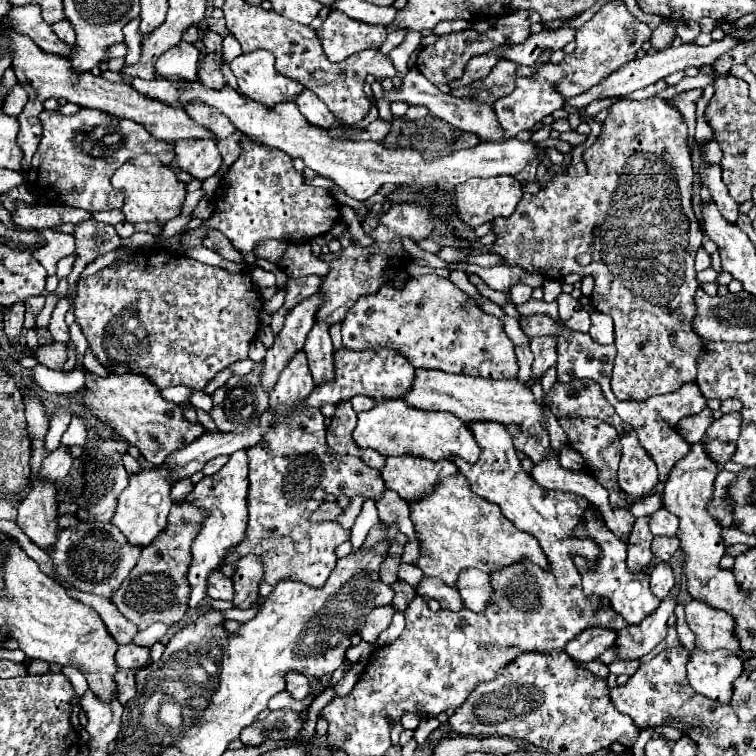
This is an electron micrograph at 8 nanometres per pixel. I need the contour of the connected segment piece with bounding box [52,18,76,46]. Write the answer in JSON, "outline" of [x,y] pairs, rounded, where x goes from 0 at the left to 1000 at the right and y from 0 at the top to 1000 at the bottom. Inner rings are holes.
{"outline":[[[85,24],[85,26],[79,26],[79,29],[74,29],[74,32],[69,32],[69,40],[77,45],[77,50],[79,53],[85,53],[87,58],[98,58],[101,56],[101,45],[98,45],[98,37],[95,37],[95,32]]]}

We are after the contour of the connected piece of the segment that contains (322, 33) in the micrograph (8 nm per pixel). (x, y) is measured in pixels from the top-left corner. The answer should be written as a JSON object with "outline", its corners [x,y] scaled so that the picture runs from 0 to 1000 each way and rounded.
{"outline":[[[439,13],[429,32],[421,37],[421,48],[431,74],[439,82],[452,82],[468,69],[489,63],[500,66],[511,53],[513,40],[505,32],[481,32]]]}

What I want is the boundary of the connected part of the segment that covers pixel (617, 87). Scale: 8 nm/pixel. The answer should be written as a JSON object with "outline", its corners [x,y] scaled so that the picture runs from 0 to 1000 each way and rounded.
{"outline":[[[959,46],[952,56],[942,56],[939,61],[931,61],[931,63],[926,63],[923,58],[902,58],[902,61],[897,61],[897,63],[878,63],[878,66],[868,69],[865,74],[841,77],[841,79],[825,85],[825,90],[817,90],[815,95],[810,95],[810,101],[804,101],[799,108],[788,111],[788,116],[780,116],[778,122],[770,122],[770,124],[762,127],[762,130],[749,132],[749,138],[762,140],[762,143],[772,143],[772,140],[778,140],[783,132],[791,132],[791,130],[817,130],[817,127],[831,127],[833,122],[847,119],[847,116],[852,116],[852,114],[857,114],[857,111],[865,111],[865,108],[870,108],[873,103],[886,101],[889,95],[905,93],[907,87],[921,87],[921,90],[929,90],[929,87],[934,87],[934,85],[939,87],[939,85],[944,85],[958,69],[968,66],[971,61],[976,61],[979,57],[979,52],[967,46]]]}

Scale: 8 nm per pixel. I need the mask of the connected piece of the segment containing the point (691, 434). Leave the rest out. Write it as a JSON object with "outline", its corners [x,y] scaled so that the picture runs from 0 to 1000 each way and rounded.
{"outline":[[[934,537],[926,548],[921,548],[921,550],[907,550],[905,556],[899,556],[899,566],[897,566],[899,577],[905,577],[905,582],[907,582],[910,587],[926,585],[929,577],[934,574],[934,566],[944,558],[944,550],[942,550],[942,548],[944,548],[944,545]]]}

